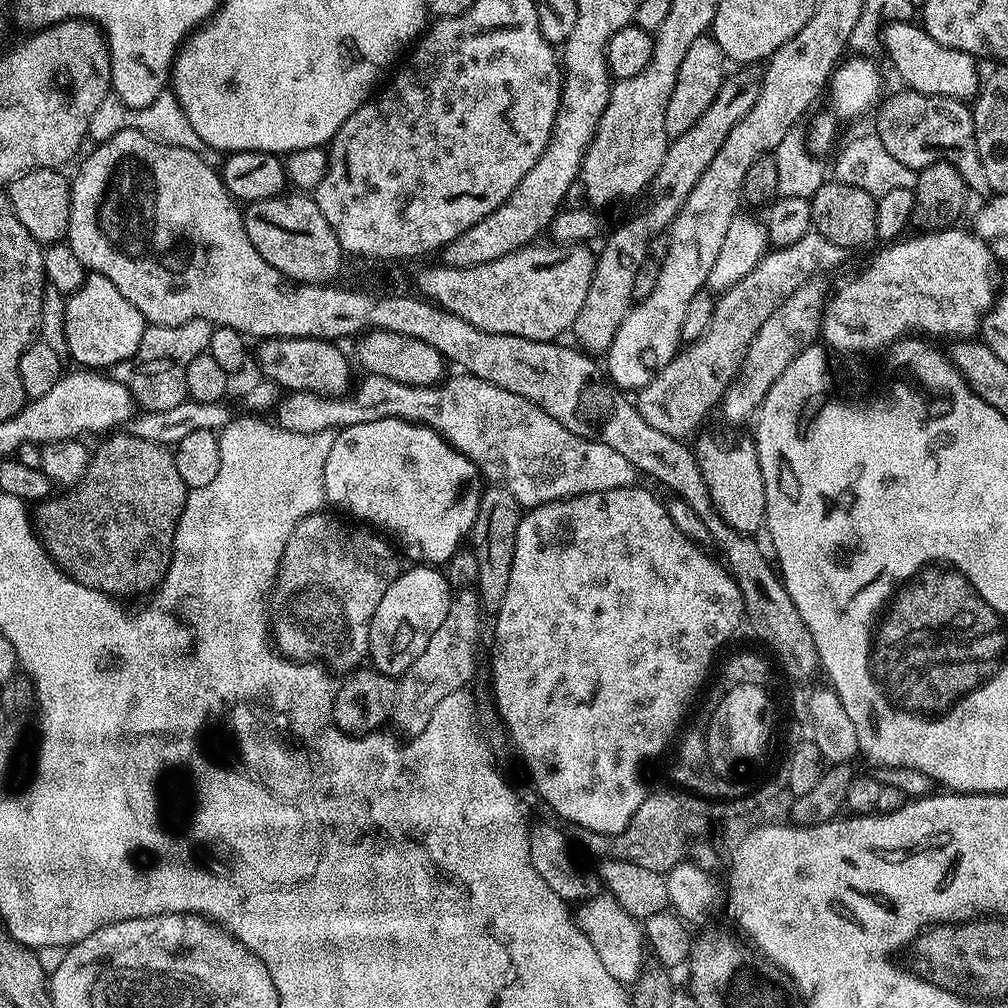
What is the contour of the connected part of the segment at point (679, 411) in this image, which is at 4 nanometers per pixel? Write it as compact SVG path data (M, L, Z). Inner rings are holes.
M813 230L798 238L798 242L790 242L790 246L773 247L765 252L758 266L754 266L754 270L750 270L742 282L719 293L706 330L697 340L681 347L668 366L653 375L650 419L654 430L662 430L662 434L677 438L688 438L712 407L715 404L717 407L723 401L724 391L740 371L750 342L758 330L762 330L762 322L766 322L766 318L770 318L770 314L774 314L774 310L778 310L778 306L782 306L782 302L786 302L794 290L817 274L824 274L820 272L838 267L844 256L845 248Z

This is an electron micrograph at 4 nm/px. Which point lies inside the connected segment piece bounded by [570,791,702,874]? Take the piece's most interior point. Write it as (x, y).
(657, 838)

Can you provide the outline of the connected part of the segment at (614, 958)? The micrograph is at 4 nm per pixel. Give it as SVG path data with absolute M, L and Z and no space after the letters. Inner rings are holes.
M601 891L597 896L583 901L575 909L574 919L590 946L594 948L594 954L598 954L598 962L602 962L602 970L610 974L620 984L631 986L640 979L640 973L645 971L644 952L646 956L646 941L641 921L636 920L622 906L618 906L618 898L614 898L606 891Z

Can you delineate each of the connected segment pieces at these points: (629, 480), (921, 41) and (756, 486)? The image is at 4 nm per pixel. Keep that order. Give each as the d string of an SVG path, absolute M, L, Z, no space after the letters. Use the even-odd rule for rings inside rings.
M365 375L361 384L359 381L354 390L342 396L288 392L275 406L274 420L280 427L300 434L339 430L358 426L362 422L378 422L382 418L398 418L415 424L425 424L426 427L433 428L447 444L454 445L459 452L466 454L466 458L475 462L479 475L485 481L508 488L524 510L531 510L555 500L565 500L571 496L630 488L637 483L636 468L629 460L622 458L618 450L610 450L610 446L597 440L587 440L578 434L570 434L570 430L566 430L562 422L550 418L550 414L546 414L526 398L510 394L510 390L502 390L490 382L482 382L482 378L477 376L456 375L460 376L449 375L443 382L430 386L406 386L390 378Z
M893 20L882 28L882 48L888 51L892 68L905 80L907 87L927 96L949 96L955 100L971 101L982 87L982 72L977 57L934 42L919 23Z
M704 436L694 444L696 461L710 486L710 498L716 509L734 526L734 530L756 534L765 527L768 503L756 445L744 436Z

